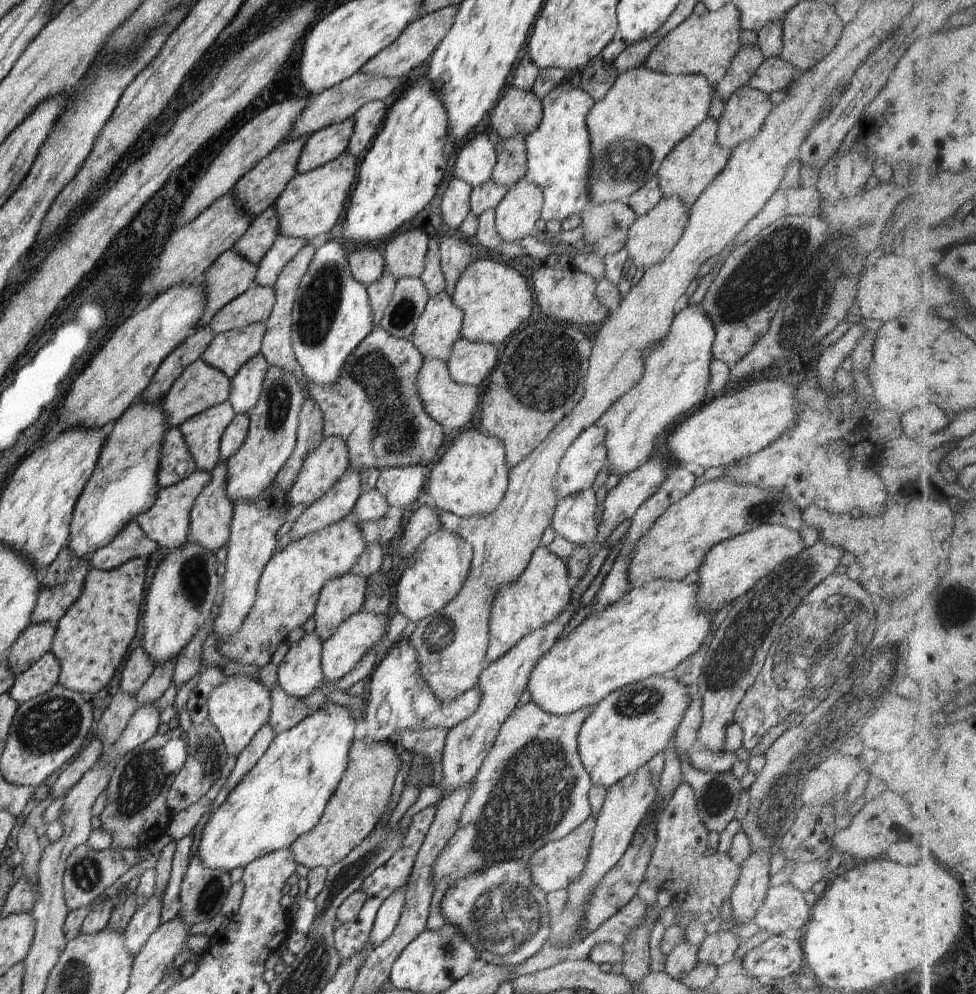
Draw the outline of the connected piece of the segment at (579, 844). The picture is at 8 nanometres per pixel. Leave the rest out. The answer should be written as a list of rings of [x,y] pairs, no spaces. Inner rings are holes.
[[[590,817],[584,824],[578,826],[573,832],[570,832],[566,838],[550,842],[546,846],[542,846],[540,850],[536,850],[526,860],[528,862],[528,868],[530,868],[532,882],[544,893],[567,888],[582,874],[582,870],[586,866],[594,830],[595,818]]]

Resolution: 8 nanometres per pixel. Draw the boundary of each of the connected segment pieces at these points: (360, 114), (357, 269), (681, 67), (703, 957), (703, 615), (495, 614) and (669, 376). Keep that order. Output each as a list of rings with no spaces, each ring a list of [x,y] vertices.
[[[373,101],[362,106],[354,114],[354,134],[345,152],[356,157],[364,154],[364,150],[372,144],[372,138],[377,133],[378,126],[384,125],[388,109],[383,101]]]
[[[348,246],[348,249],[350,252],[347,254],[347,260],[352,278],[356,282],[360,282],[362,286],[368,288],[372,282],[376,283],[378,280],[382,280],[385,263],[374,247]]]
[[[726,5],[716,11],[707,11],[702,16],[691,16],[672,30],[662,41],[650,52],[646,58],[645,67],[668,75],[701,75],[710,84],[718,85],[730,62],[741,48],[740,12],[733,5]]]
[[[732,931],[707,934],[698,947],[697,960],[700,964],[723,969],[731,962],[738,949],[737,935]]]
[[[693,577],[685,581],[659,579],[647,583],[642,588],[631,588],[625,596],[622,596],[620,601],[610,604],[607,608],[596,612],[596,614],[592,614],[592,616],[588,615],[580,626],[574,628],[574,630],[572,630],[568,636],[562,638],[562,640],[558,640],[558,642],[550,648],[550,651],[546,652],[546,654],[536,662],[536,666],[534,666],[532,674],[530,674],[530,680],[528,680],[528,686],[526,688],[526,690],[530,692],[531,702],[534,702],[536,706],[540,706],[545,712],[550,712],[554,715],[568,715],[587,707],[594,707],[598,702],[606,698],[608,694],[620,690],[620,688],[624,686],[640,682],[650,677],[672,673],[683,661],[688,660],[688,658],[700,650],[705,638],[712,631],[712,624],[714,618],[716,618],[716,612],[706,612],[706,610],[698,609],[698,588],[700,588],[700,586],[698,586],[698,582]]]
[[[538,546],[522,576],[506,586],[500,586],[490,610],[490,636],[486,663],[495,662],[510,652],[522,638],[558,618],[570,603],[573,581],[567,564],[554,556],[547,547]]]
[[[700,303],[694,304],[676,314],[666,338],[646,350],[640,381],[595,423],[607,431],[605,465],[610,474],[624,476],[643,466],[651,458],[654,447],[667,435],[672,423],[683,420],[703,402],[710,379],[715,336],[712,320]]]

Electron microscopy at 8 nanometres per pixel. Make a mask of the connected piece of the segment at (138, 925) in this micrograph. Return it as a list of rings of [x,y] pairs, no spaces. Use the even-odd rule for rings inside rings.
[[[156,892],[144,906],[137,908],[130,924],[124,931],[124,944],[128,954],[136,958],[148,942],[148,938],[161,926],[161,909],[163,908],[163,898],[156,896]]]

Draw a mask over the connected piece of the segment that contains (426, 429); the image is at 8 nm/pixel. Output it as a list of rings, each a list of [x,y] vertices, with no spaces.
[[[377,327],[360,342],[334,386],[318,386],[306,380],[310,399],[323,416],[323,437],[338,436],[347,447],[349,465],[361,478],[367,469],[398,466],[432,466],[444,442],[443,427],[424,410],[418,398],[416,378],[424,358],[410,340],[390,336]]]

